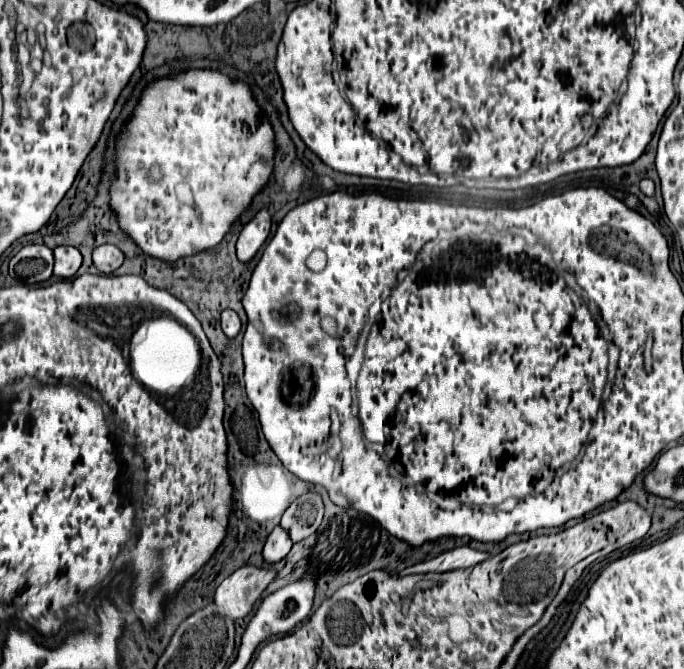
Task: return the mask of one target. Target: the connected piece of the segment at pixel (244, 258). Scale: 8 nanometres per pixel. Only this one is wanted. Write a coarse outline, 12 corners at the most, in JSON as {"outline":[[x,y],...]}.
{"outline":[[261,210],[241,230],[237,258],[249,262],[271,232],[271,214]]}

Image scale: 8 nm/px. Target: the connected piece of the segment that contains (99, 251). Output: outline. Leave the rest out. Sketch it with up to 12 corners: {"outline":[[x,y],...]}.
{"outline":[[101,244],[93,250],[93,264],[113,274],[123,264],[117,246]]}

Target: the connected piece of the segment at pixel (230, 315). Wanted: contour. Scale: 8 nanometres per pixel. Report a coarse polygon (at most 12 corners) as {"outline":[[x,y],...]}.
{"outline":[[235,310],[221,312],[220,324],[229,338],[241,330]]}

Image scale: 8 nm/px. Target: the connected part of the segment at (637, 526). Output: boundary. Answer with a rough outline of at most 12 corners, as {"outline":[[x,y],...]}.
{"outline":[[621,502],[599,522],[615,532],[615,548],[643,538],[645,508]]}

